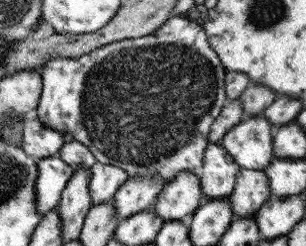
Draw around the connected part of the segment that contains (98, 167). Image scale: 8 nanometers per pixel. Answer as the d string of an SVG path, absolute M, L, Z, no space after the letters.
M95 162L88 167L89 197L91 206L99 203L113 203L113 194L117 188L128 178L127 173L114 165Z

